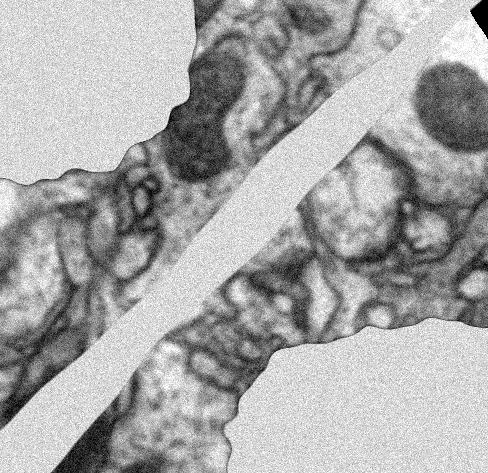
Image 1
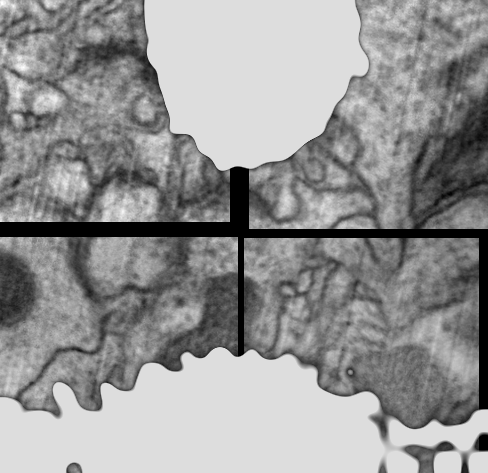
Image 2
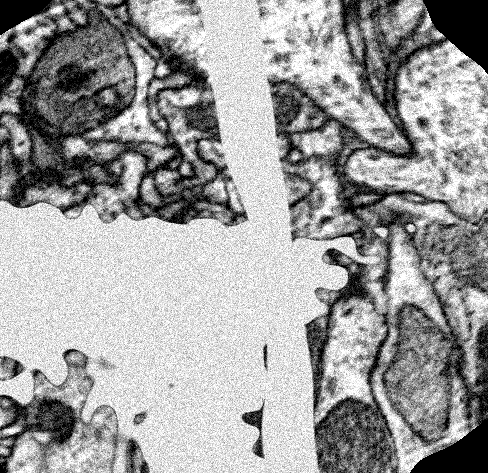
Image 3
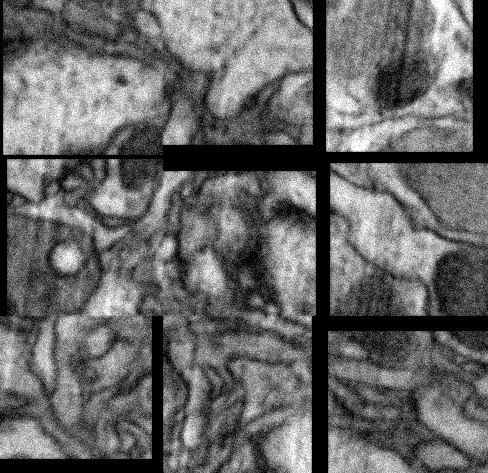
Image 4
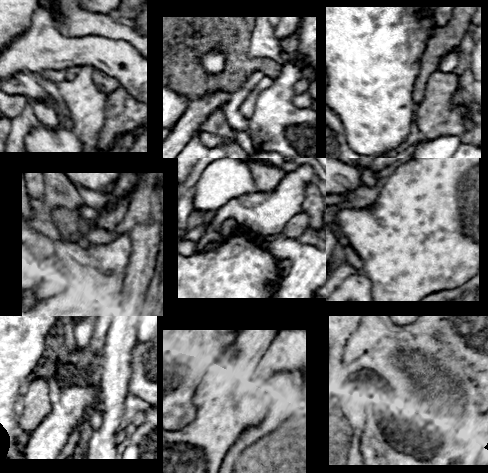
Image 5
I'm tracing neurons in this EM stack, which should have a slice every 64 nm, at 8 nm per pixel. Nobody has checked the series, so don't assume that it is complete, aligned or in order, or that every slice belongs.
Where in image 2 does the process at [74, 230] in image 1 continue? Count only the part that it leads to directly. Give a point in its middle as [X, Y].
[405, 59]

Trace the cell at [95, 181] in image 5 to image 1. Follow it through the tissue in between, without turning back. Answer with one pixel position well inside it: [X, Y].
[477, 284]

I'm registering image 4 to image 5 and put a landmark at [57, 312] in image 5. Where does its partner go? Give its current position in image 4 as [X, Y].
[301, 454]

